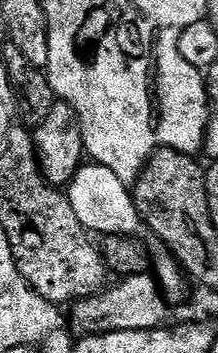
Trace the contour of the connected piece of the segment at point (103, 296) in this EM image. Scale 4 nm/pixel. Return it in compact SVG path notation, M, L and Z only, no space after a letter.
M150 273L129 275L102 292L80 298L69 312L69 326L78 337L107 335L115 331L158 330L167 318L169 302Z

